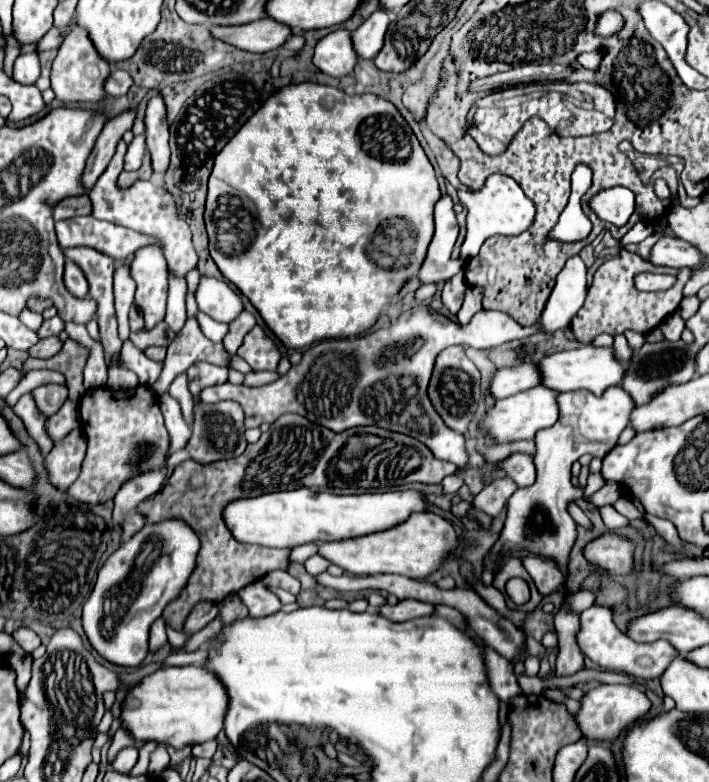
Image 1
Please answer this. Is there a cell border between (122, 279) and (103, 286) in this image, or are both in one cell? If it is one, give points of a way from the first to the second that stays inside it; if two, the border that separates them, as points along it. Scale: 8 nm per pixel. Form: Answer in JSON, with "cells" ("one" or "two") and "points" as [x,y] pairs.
{"cells":"two","points":[[116,263],[116,270],[114,273],[113,282],[114,307],[116,320],[118,322],[118,336],[120,340],[124,342]]}

